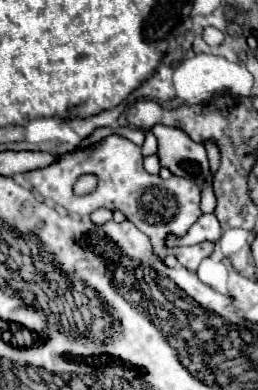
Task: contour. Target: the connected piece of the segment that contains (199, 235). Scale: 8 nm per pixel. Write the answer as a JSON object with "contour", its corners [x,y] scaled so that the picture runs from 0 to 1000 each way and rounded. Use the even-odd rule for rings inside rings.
{"contour":[[[783,549],[752,579],[736,585],[736,595],[721,605],[705,605],[705,626],[736,631],[736,626],[775,626],[775,621],[837,621],[860,605],[860,585],[853,569],[829,549]]]}

